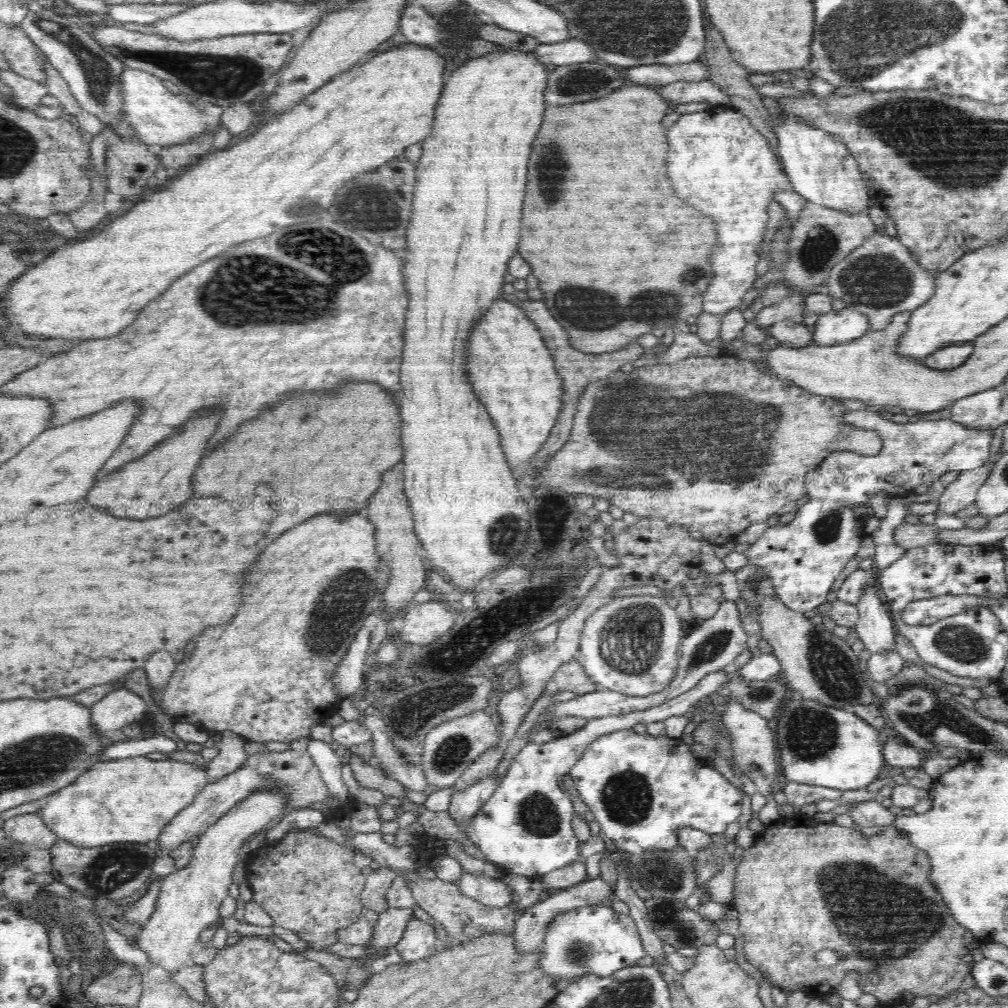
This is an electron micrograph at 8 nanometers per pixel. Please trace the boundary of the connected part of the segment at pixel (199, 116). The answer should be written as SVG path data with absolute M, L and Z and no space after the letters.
M125 68L120 76L120 91L124 99L124 114L122 119L126 125L132 125L134 135L139 142L144 144L158 144L161 147L174 146L190 142L196 136L202 136L204 132L216 132L222 128L223 108L212 103L202 102L202 105L194 105L186 99L186 95L173 94L162 85L162 79L142 70Z

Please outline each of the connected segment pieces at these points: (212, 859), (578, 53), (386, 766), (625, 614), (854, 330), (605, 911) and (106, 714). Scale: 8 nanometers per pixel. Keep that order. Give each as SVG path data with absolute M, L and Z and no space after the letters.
M278 789L253 793L199 836L188 865L167 874L160 882L160 896L153 915L140 931L137 944L147 954L150 963L173 974L172 980L180 984L189 998L196 1002L213 1006L205 993L204 966L194 963L192 959L199 947L200 932L207 927L215 927L222 918L219 908L228 897L229 886L233 884L234 866L244 859L248 840L279 814L288 813L286 806L286 795Z
M568 39L556 43L540 43L533 55L546 66L583 64L596 60L596 51L592 45L580 39Z
M365 715L363 724L371 732L374 742L374 758L388 777L400 782L409 791L423 792L430 786L421 766L414 766L400 757L394 749L381 715Z
M652 595L614 597L597 608L581 632L583 667L599 688L628 696L648 696L664 690L676 676L682 628L676 609Z
M845 308L819 315L814 326L814 345L832 346L861 338L871 332L866 314Z
M604 905L580 906L554 916L554 920L548 924L538 963L548 975L572 982L590 973L608 976L636 965L643 956L646 956L646 951L630 915L616 913L612 907Z
M126 688L112 691L90 709L91 725L99 736L110 730L122 729L132 722L143 723L149 714L144 700Z

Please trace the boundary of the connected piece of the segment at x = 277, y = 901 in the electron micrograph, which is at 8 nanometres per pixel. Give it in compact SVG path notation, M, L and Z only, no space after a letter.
M291 830L275 845L266 843L264 848L253 852L250 862L245 864L245 872L253 900L270 915L274 925L292 930L306 943L322 948L338 942L337 930L354 924L364 909L361 895L367 878L353 860L354 851L332 839L317 836L314 832Z

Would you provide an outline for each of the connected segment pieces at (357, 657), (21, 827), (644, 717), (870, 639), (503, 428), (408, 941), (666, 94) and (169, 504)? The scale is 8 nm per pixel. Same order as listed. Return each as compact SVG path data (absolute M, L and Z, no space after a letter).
M365 628L358 630L346 656L336 666L336 672L330 678L336 687L338 699L350 698L362 684L363 673L366 672L364 662L371 645L370 633Z
M40 813L14 816L5 822L2 832L14 841L36 849L50 849L58 839L58 835L46 827Z
M724 669L707 674L696 686L665 703L646 710L608 715L595 718L574 733L552 739L548 743L526 744L514 758L500 786L486 801L485 806L474 816L466 829L460 829L472 844L485 854L486 860L496 865L504 874L521 874L539 878L551 870L559 869L572 862L584 861L580 857L580 840L573 830L575 811L571 796L558 787L562 776L570 773L582 757L584 750L604 734L632 729L636 724L660 722L670 716L689 716L699 701L708 703L717 694L722 682L728 680Z
M876 584L866 585L858 604L855 604L859 610L859 619L853 628L858 632L864 648L872 653L895 650L895 624L884 604L880 587Z
M498 300L482 314L469 337L468 376L500 432L510 468L524 464L550 436L562 406L562 379L540 330L518 306Z
M414 916L408 922L402 938L395 944L394 948L401 955L402 960L417 961L434 956L442 949L442 943L436 937L434 927Z
M710 80L702 82L671 82L662 85L660 94L667 103L674 105L688 104L689 102L704 102L709 106L731 106L730 97Z
M202 416L190 420L182 432L164 440L162 446L156 446L144 458L134 460L110 474L110 478L102 478L90 490L86 497L88 504L98 506L116 518L146 519L158 518L174 510L191 498L193 488L191 478L200 464L202 450L218 424L218 416Z

